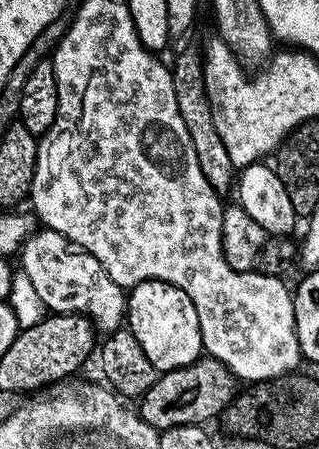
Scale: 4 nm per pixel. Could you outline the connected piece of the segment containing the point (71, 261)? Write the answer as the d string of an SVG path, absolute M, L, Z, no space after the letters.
M46 229L36 230L35 234L27 238L21 248L22 255L22 274L27 275L29 281L33 281L33 289L37 289L37 297L41 297L43 306L48 312L61 315L86 315L103 333L118 331L124 326L127 313L127 295L124 288L119 287L117 281L113 281L113 277L109 277L109 273L105 273L105 269L101 269L101 261L97 261L97 257L76 247L61 233Z

